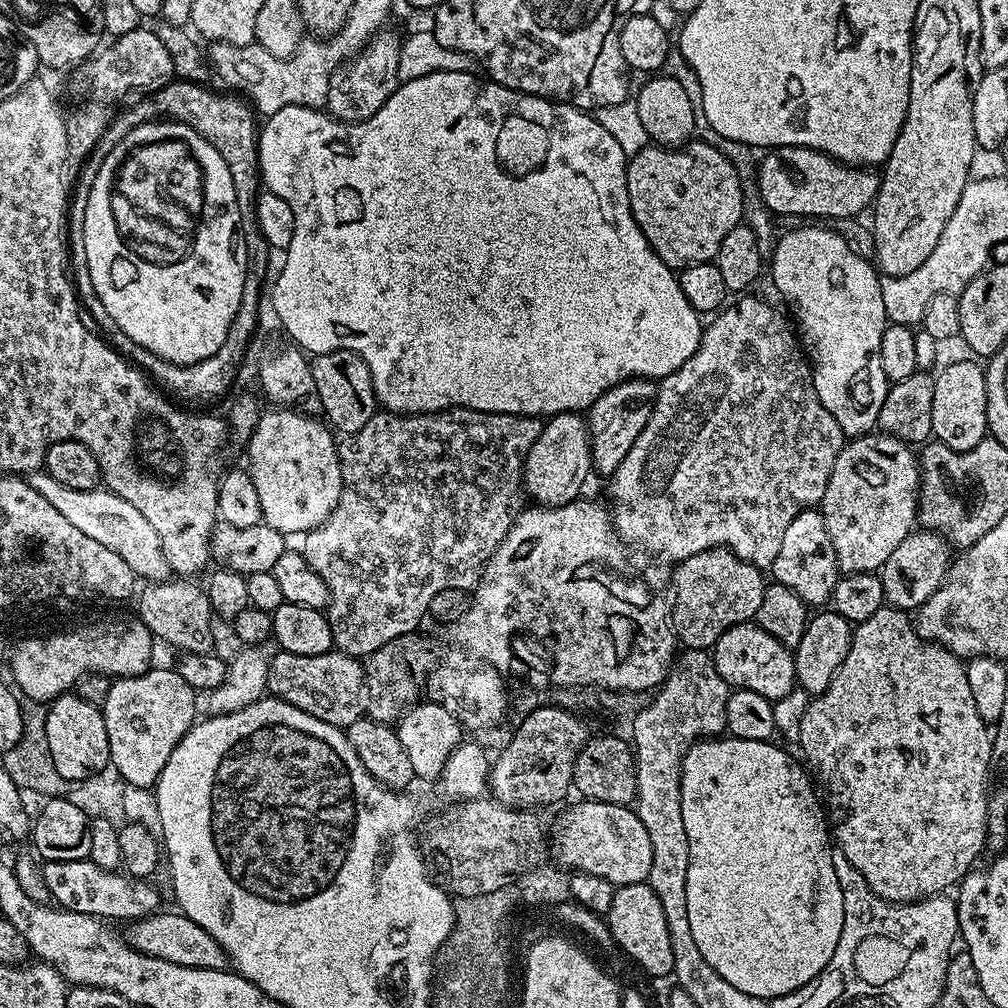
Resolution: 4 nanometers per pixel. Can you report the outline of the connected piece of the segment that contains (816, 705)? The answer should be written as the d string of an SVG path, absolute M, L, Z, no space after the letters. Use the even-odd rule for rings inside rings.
M885 606L885 607L882 607L882 608L880 608L880 609L879 609L879 610L878 610L878 614L870 614L870 618L866 618L866 619L865 619L865 620L863 620L863 622L861 622L861 623L860 623L860 624L858 624L858 625L855 625L855 628L854 628L854 631L853 631L853 633L852 633L852 641L851 641L851 642L850 642L850 650L849 650L849 651L848 651L848 653L847 653L847 654L846 654L846 658L845 658L845 659L844 659L844 661L843 661L843 662L842 662L842 666L841 666L841 667L840 667L840 668L839 668L839 670L837 670L837 671L836 671L836 676L835 676L835 678L833 678L833 679L832 679L832 681L831 681L831 682L830 682L830 686L829 686L829 687L828 687L828 689L826 689L826 691L824 691L824 692L822 692L822 693L819 693L819 694L816 694L816 695L813 695L813 696L812 696L812 697L811 697L811 699L809 699L809 702L808 702L808 706L807 706L807 708L806 708L806 710L805 710L805 712L804 712L804 713L803 713L803 714L802 714L802 720L801 720L801 736L800 736L800 740L799 740L799 743L798 743L798 748L799 748L799 749L800 749L800 748L801 748L801 750L802 750L802 751L804 751L804 756L805 756L805 757L804 757L804 756L803 756L803 759L804 759L804 760L805 760L805 761L806 761L806 764L807 764L807 760L806 760L806 759L808 759L808 764L809 764L809 765L808 765L808 764L807 764L807 767L808 767L808 768L809 768L809 769L811 769L811 771L812 771L812 772L813 772L813 773L814 773L814 776L815 776L815 772L814 772L814 771L816 771L816 776L817 776L817 777L816 777L816 776L815 776L815 779L816 779L816 780L817 780L817 781L818 781L818 784L819 784L819 780L818 780L818 779L820 779L820 784L821 784L821 785L820 785L820 784L819 784L819 787L820 787L820 788L821 788L821 789L822 789L822 792L823 792L823 788L822 788L822 787L824 787L824 792L825 792L825 794L826 794L826 795L828 795L828 804L827 804L827 800L826 800L826 816L827 816L827 819L828 819L828 820L829 820L829 821L831 821L831 823L832 823L832 824L833 824L833 825L834 825L834 840L835 840L835 843L836 843L836 844L837 844L837 845L838 845L838 848L839 848L839 851L841 851L841 852L843 852L843 853L844 853L844 856L845 856L845 857L846 857L846 859L848 859L848 860L849 860L849 861L850 861L850 862L851 862L851 864L852 864L852 865L853 865L853 866L854 866L854 867L856 867L856 869L858 869L858 871L860 871L860 873L861 873L861 874L862 874L862 878L866 878L866 882L867 882L867 883L868 883L868 885L869 885L869 886L870 886L870 890L874 890L874 894L878 894L878 895L879 895L879 896L881 896L881 897L882 897L882 898L883 898L883 899L884 899L884 900L889 900L889 901L890 901L890 902L891 902L891 903L892 903L892 904L914 904L914 903L916 903L916 901L917 901L917 900L922 900L922 899L925 899L925 898L927 898L927 897L930 897L930 896L934 896L934 895L937 895L937 894L944 894L944 893L947 893L947 892L948 892L948 891L949 891L949 890L952 890L952 889L955 889L955 888L956 888L956 887L957 887L957 885L959 885L959 883L960 883L960 881L961 881L961 880L963 880L963 878L964 878L964 875L966 875L966 874L967 874L967 872L970 872L970 871L972 871L972 869L973 869L973 867L974 867L974 865L975 865L975 864L976 864L976 863L977 863L977 861L979 861L979 860L976 860L976 859L978 859L978 858L979 858L979 856L980 856L980 851L981 851L981 852L982 852L982 853L983 853L983 852L984 852L984 851L985 851L985 848L986 848L986 841L987 841L987 839L988 839L988 797L989 797L989 795L990 795L990 785L989 785L989 786L988 786L988 770L989 770L989 771L990 771L990 769L991 769L991 768L992 768L992 767L993 767L993 760L992 760L992 741L993 741L993 733L992 733L992 732L991 732L991 731L990 731L990 728L989 728L989 730L988 730L988 728L989 728L989 725L988 725L988 724L987 724L987 723L986 723L986 721L985 721L985 720L984 720L984 719L982 719L982 718L981 718L981 717L980 717L980 715L979 715L979 714L978 714L978 706L974 706L974 694L970 694L970 682L969 682L969 681L968 681L968 670L967 670L967 667L966 667L966 664L965 664L965 661L964 661L964 660L963 660L963 659L961 659L961 657L959 657L959 656L956 656L956 655L955 655L955 654L954 654L954 653L952 653L952 652L951 652L951 651L950 651L950 650L946 650L946 649L945 649L945 648L943 648L943 647L942 647L942 646L941 646L941 645L940 645L940 644L934 644L934 643L932 643L932 641L930 641L930 640L924 640L924 639L922 639L922 638L921 638L921 637L920 637L920 635L919 635L919 634L918 634L918 633L917 633L917 632L916 632L916 625L915 625L915 623L914 623L914 620L913 620L913 617L912 617L912 616L911 616L911 615L909 615L909 613L908 613L908 612L907 612L907 611L904 611L904 610L901 610L901 609L899 609L899 608L893 608L893 607L891 607L891 606Z

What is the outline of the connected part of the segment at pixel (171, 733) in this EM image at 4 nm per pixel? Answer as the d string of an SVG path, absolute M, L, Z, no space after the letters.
M152 666L137 676L112 680L102 711L110 744L110 764L113 769L116 767L125 785L146 789L155 785L170 754L197 719L195 696L196 689L171 667Z

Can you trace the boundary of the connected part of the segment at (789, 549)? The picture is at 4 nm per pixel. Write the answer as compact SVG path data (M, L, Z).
M809 510L798 514L782 534L782 546L778 558L774 558L770 576L775 583L788 587L807 606L824 606L831 601L832 591L842 573L836 565L834 546L830 534L826 534L826 522L819 510Z

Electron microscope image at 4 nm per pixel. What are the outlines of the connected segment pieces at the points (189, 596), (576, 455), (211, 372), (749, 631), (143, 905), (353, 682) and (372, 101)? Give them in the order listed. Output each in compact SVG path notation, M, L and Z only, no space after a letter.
M169 578L152 582L140 596L140 612L138 618L147 626L157 641L169 644L172 648L180 648L186 652L212 652L212 620L214 613L208 602L208 593L203 587L188 584L184 578Z
M560 412L541 427L538 438L524 457L522 488L529 501L546 508L560 508L581 495L588 472L593 471L592 446L588 442L588 425L583 415Z
M173 78L160 88L151 89L147 94L141 95L144 96L141 100L134 101L129 108L122 109L120 113L117 111L114 116L114 129L116 128L115 135L117 137L125 136L130 130L134 130L134 126L142 126L152 120L170 119L190 126L195 132L202 134L202 138L206 138L206 142L210 142L210 146L214 146L214 150L218 150L218 154L222 154L222 158L230 170L230 178L234 178L234 194L238 198L242 243L246 250L246 282L242 282L242 302L238 302L238 314L234 314L234 322L230 322L226 342L222 342L222 346L218 346L216 360L208 358L208 364L200 362L200 368L192 365L192 372L196 372L196 380L192 380L192 384L188 384L188 388L184 388L184 384L176 384L176 376L168 376L168 372L164 372L162 358L158 358L150 350L138 346L133 340L126 338L126 334L122 334L122 330L118 330L118 322L114 322L114 318L110 318L110 314L106 314L106 306L102 306L102 302L90 282L90 274L86 266L84 219L86 218L86 202L90 198L90 186L94 186L94 178L104 161L103 151L92 151L85 158L85 164L76 178L76 183L70 188L70 203L66 221L66 247L70 257L70 279L76 289L83 311L87 313L90 320L90 315L92 315L93 321L91 320L91 323L95 325L99 335L119 356L124 357L128 363L135 364L161 393L167 394L173 401L184 406L208 404L211 400L218 399L231 386L232 379L236 376L236 367L239 366L240 359L243 358L244 351L247 350L248 343L252 340L252 335L254 337L257 335L258 325L262 319L260 287L263 286L264 275L268 272L268 255L270 255L268 244L265 242L264 235L261 234L256 221L256 197L262 188L257 117L254 115L253 109L239 95L223 96L222 93L211 92L208 88L210 87L203 83Z
M755 622L735 624L712 645L710 655L718 674L733 689L745 688L777 701L797 687L796 658L793 649L783 645L772 633Z
M90 859L74 862L45 860L41 867L41 874L51 899L59 907L78 914L98 916L105 922L141 920L142 917L152 915L161 907L160 896L156 893L152 882L129 876L120 870L102 869Z
M277 651L268 661L267 691L275 699L296 706L306 714L318 718L335 728L346 729L350 722L361 719L360 695L366 692L366 670L361 661L355 656L348 656L345 652L330 651L326 654L290 654Z
M381 30L368 39L364 49L351 57L328 82L326 111L329 116L345 122L369 120L394 94L398 87L397 74L401 37L389 30Z

